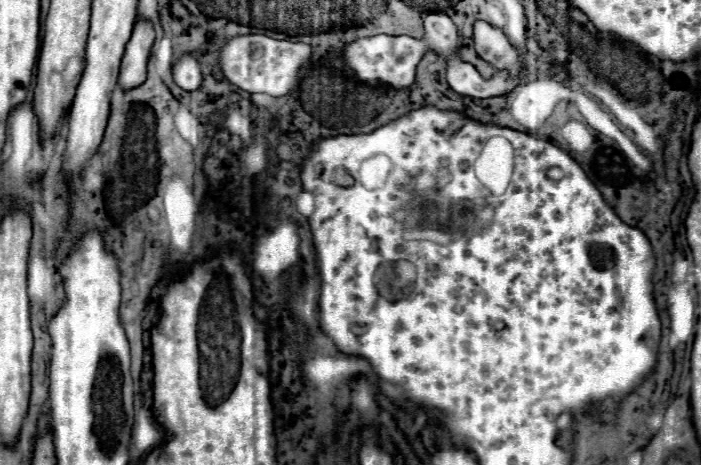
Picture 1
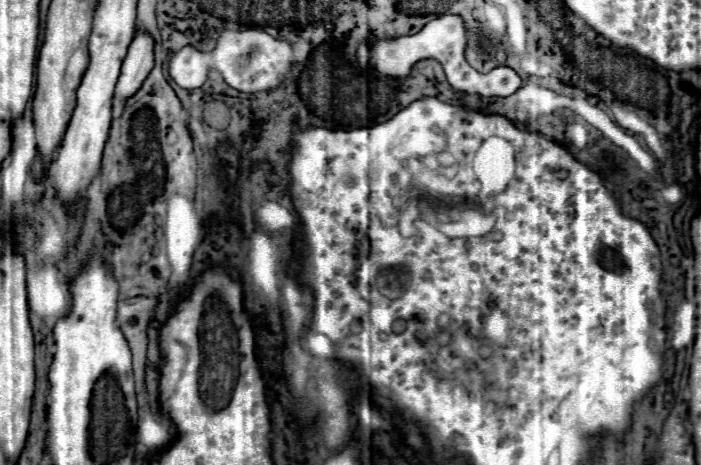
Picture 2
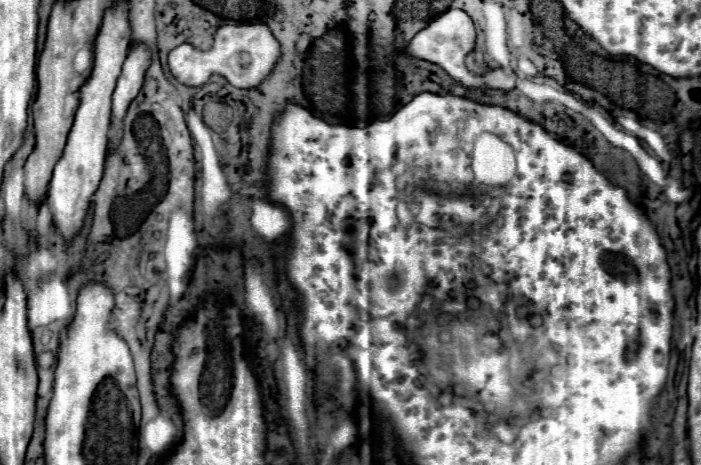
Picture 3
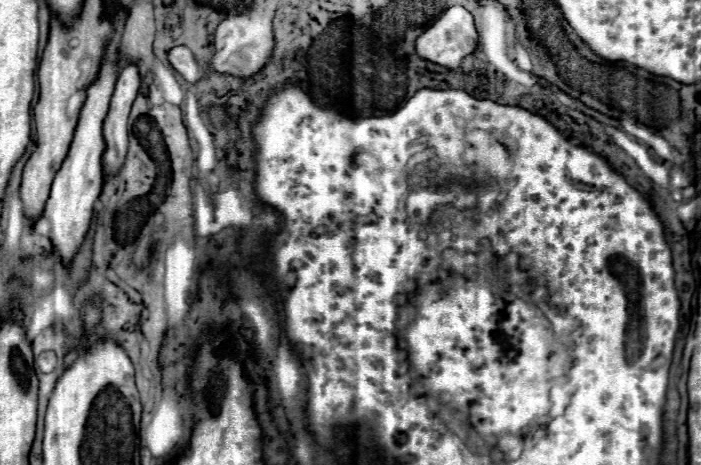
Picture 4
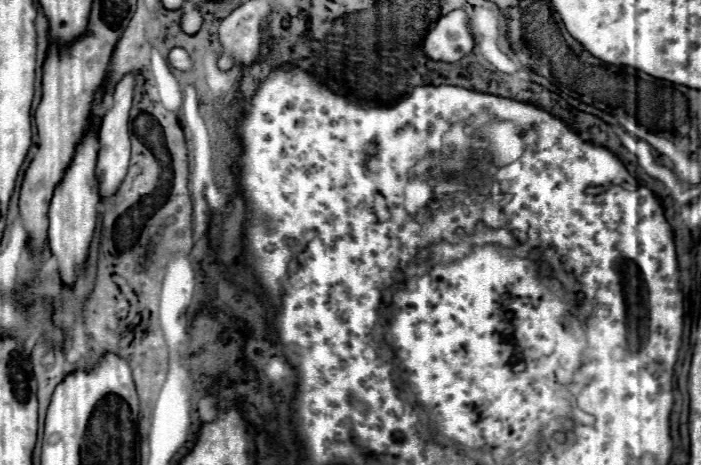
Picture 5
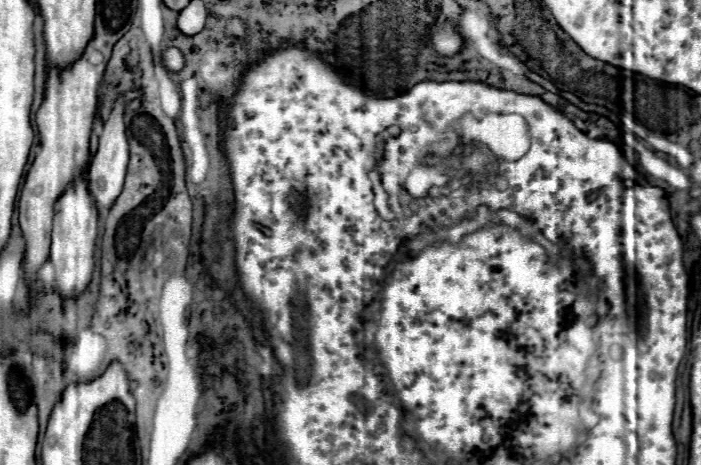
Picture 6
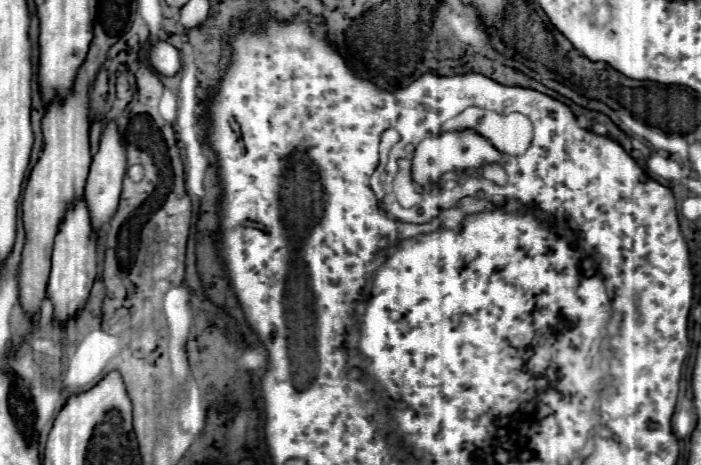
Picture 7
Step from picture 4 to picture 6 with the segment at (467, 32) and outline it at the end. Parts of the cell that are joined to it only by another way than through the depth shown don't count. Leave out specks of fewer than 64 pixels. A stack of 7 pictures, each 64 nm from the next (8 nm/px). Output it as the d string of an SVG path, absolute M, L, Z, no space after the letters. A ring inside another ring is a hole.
M448 22L442 30L436 32L432 44L434 44L438 54L442 54L442 56L454 56L462 48L464 42L462 42L460 34L454 30L454 26Z

